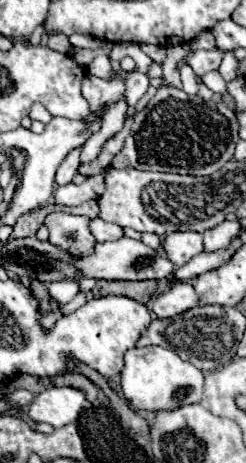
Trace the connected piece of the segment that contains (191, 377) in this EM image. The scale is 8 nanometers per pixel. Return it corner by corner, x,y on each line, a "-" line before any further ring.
162,346
132,348
126,352
124,362
126,366
122,370
122,392
136,410
174,410
182,404
200,402
202,398
202,372
190,362
184,362
172,350
166,350

